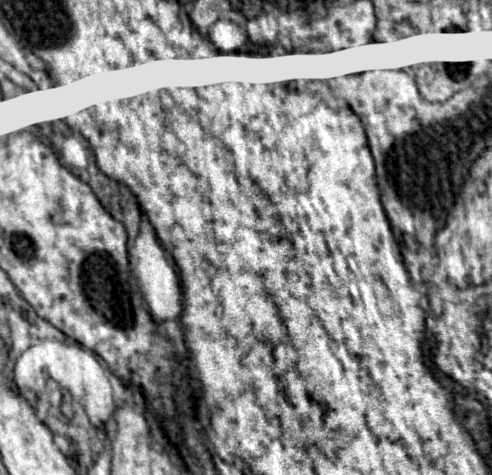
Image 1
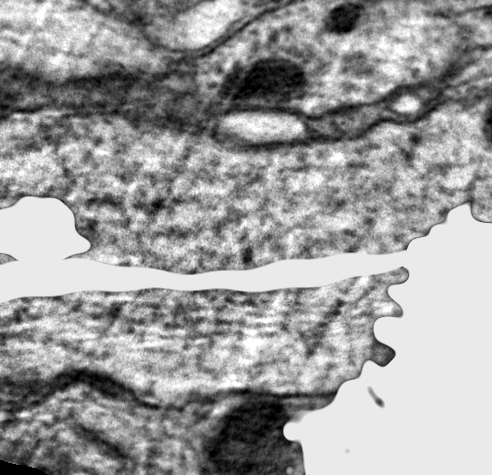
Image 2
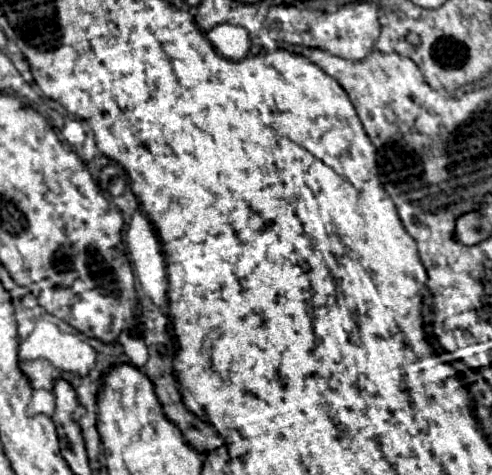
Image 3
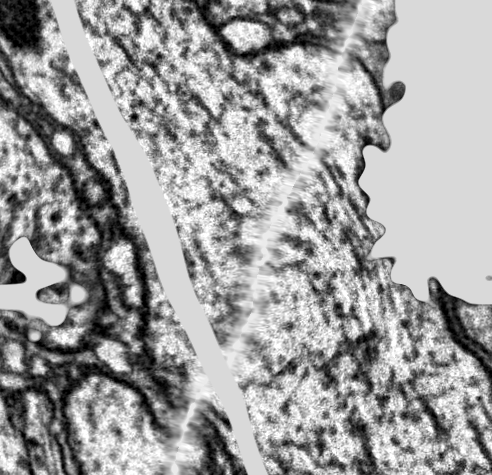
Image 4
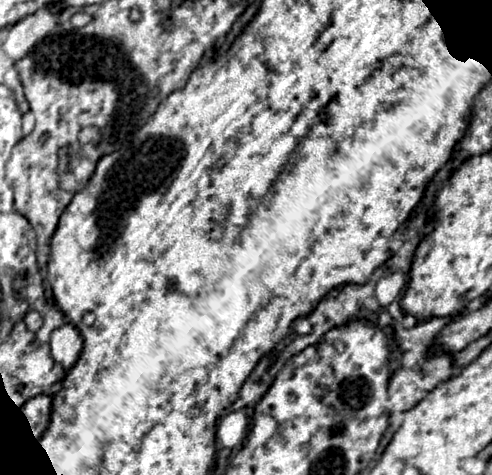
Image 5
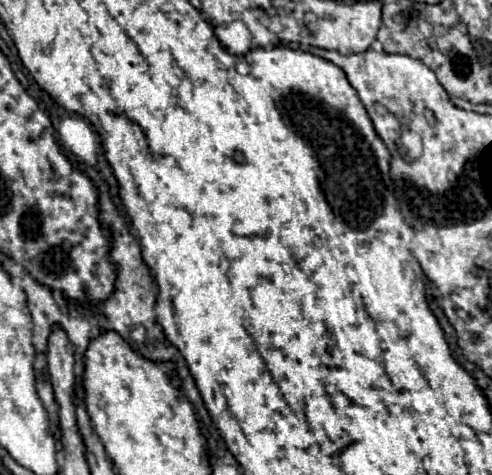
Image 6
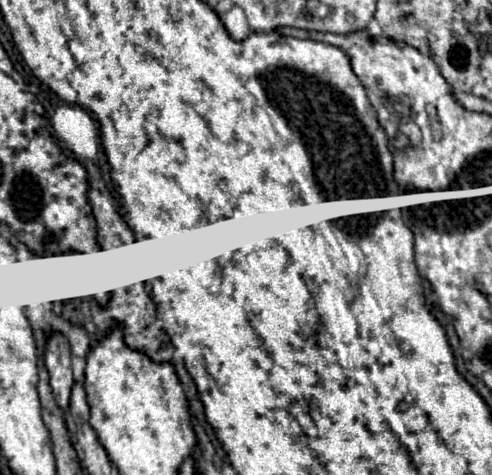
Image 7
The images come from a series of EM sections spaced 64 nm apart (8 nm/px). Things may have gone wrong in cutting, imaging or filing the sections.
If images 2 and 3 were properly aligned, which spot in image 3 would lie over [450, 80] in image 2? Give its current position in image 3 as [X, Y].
[34, 103]

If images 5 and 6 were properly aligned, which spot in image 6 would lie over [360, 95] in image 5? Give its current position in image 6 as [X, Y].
[328, 410]

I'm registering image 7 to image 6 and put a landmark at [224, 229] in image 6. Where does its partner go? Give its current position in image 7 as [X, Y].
[221, 214]

